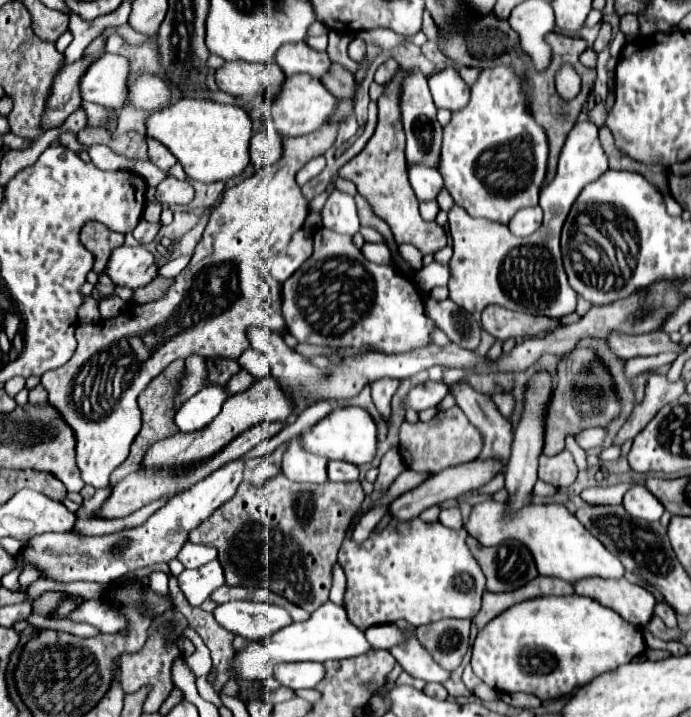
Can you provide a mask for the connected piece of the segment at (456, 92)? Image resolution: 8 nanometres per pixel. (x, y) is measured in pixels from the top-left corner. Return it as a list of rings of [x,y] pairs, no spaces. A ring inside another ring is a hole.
[[[453,67],[429,77],[429,89],[437,109],[459,111],[469,103],[469,87]]]

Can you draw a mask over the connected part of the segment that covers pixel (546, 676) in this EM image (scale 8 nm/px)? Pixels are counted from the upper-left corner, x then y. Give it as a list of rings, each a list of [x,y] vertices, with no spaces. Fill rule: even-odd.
[[[579,595],[535,597],[509,607],[477,633],[473,641],[471,667],[483,683],[501,693],[533,693],[541,701],[547,701],[573,693],[577,687],[587,685],[597,675],[629,663],[643,651],[643,633],[639,633],[635,625],[625,621],[613,609],[607,609],[593,599]]]

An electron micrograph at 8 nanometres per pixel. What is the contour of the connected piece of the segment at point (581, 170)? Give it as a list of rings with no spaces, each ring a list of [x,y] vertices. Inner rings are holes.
[[[587,121],[578,122],[573,131],[567,135],[567,141],[561,149],[561,157],[559,157],[559,167],[557,167],[557,175],[553,179],[551,185],[543,187],[539,196],[539,206],[542,208],[544,216],[541,227],[529,235],[529,237],[515,237],[507,225],[499,225],[487,219],[473,219],[471,215],[467,215],[467,211],[463,211],[461,207],[453,207],[449,211],[449,231],[453,237],[453,257],[449,261],[449,297],[463,307],[469,313],[481,313],[489,303],[497,303],[505,309],[511,311],[537,311],[537,307],[541,307],[541,311],[561,311],[563,315],[569,315],[575,311],[577,305],[577,295],[575,291],[571,291],[571,285],[567,283],[567,275],[563,271],[563,263],[561,263],[561,251],[559,251],[559,233],[563,227],[563,221],[573,205],[573,201],[577,199],[577,195],[581,193],[581,189],[595,181],[599,175],[603,175],[603,171],[607,171],[607,157],[603,153],[603,147],[599,143],[599,135],[597,135],[597,125],[587,123]]]

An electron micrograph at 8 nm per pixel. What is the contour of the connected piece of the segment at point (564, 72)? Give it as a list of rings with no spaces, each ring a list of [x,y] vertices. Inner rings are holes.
[[[565,63],[555,73],[555,87],[560,97],[570,101],[581,91],[581,77],[575,73],[575,69],[569,63]]]

